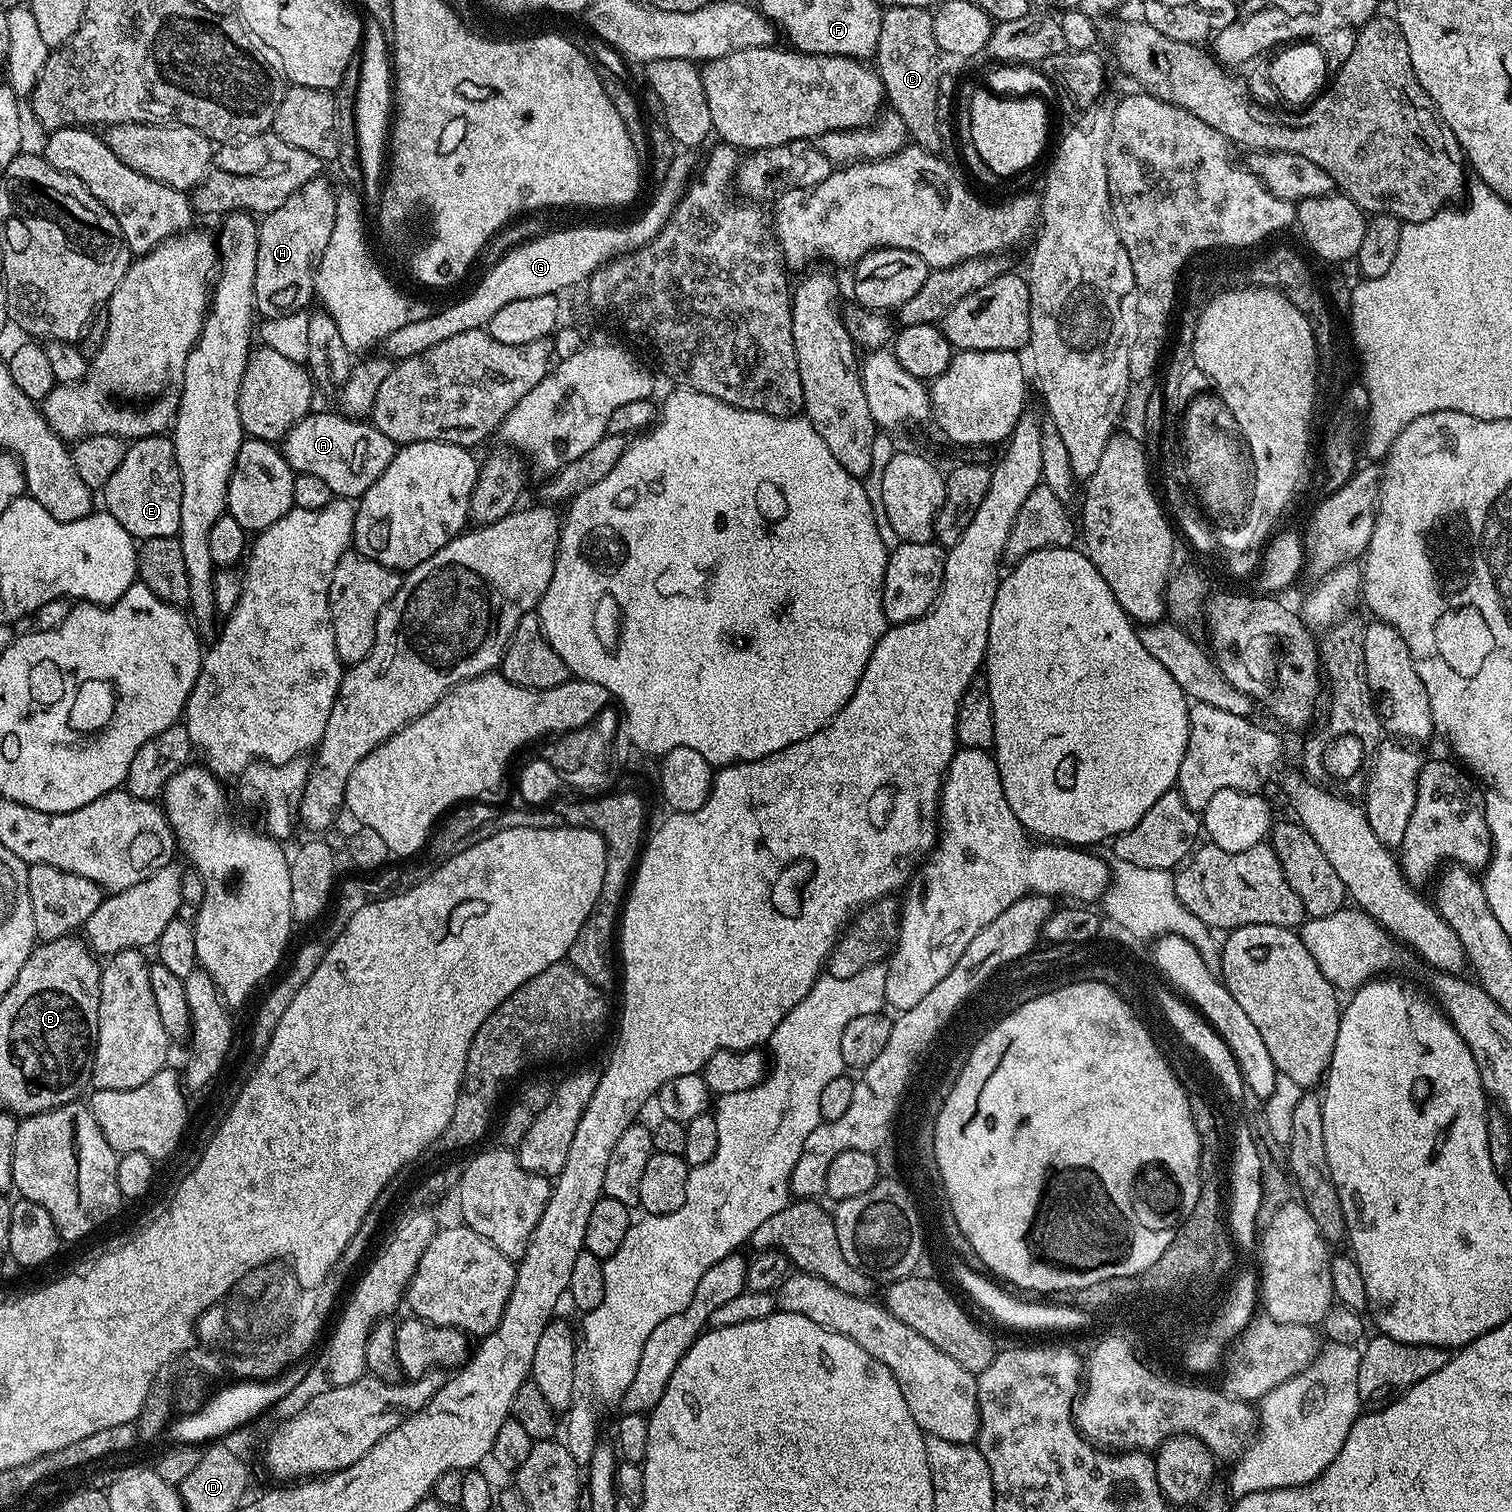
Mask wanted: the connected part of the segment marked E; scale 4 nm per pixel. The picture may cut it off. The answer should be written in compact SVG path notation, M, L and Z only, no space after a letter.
M161 434L131 441L118 470L102 489L102 496L103 507L137 541L176 536L182 514L182 478L171 439Z

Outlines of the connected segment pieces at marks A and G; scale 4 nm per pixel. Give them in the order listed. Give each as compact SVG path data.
M313 410L303 416L284 435L282 451L286 462L297 474L314 474L330 486L333 497L359 498L378 480L382 470L390 466L397 445L382 430L360 418L349 418L339 411Z
M688 152L681 153L669 164L666 178L639 220L622 226L560 228L515 245L495 261L497 264L477 282L476 289L469 296L462 297L457 304L446 305L441 312L429 311L426 318L409 322L394 330L394 334L390 334L383 341L383 351L393 361L399 362L414 354L422 354L422 350L430 350L430 346L438 346L438 342L446 342L446 338L454 338L454 334L466 334L466 330L475 328L487 329L490 318L494 318L494 314L498 314L502 306L519 299L557 295L560 290L574 284L583 285L597 269L611 259L649 244L669 220L693 175L696 164L691 157L693 155Z

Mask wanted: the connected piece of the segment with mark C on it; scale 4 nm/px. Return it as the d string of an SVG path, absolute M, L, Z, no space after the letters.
M888 6L880 18L874 67L884 87L887 103L906 126L919 148L939 151L942 125L936 117L936 95L940 92L942 53L934 42L933 13L918 6Z

